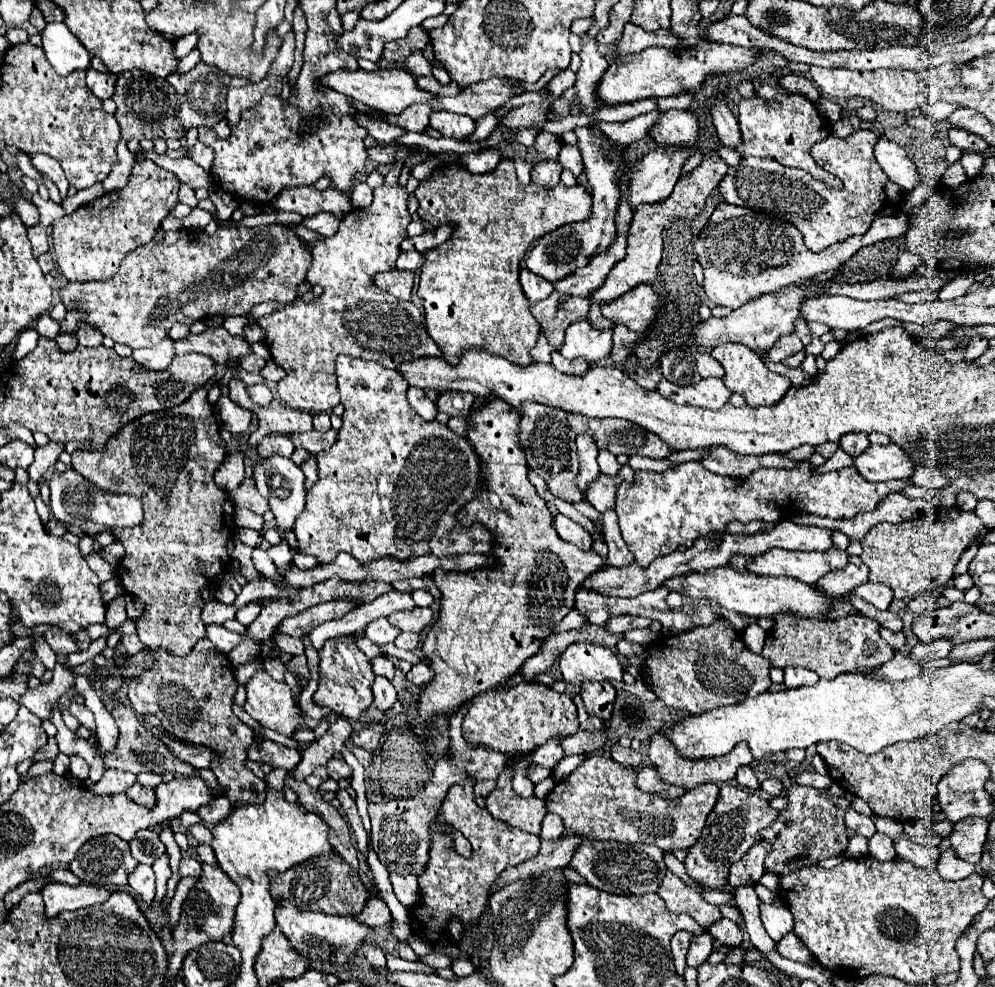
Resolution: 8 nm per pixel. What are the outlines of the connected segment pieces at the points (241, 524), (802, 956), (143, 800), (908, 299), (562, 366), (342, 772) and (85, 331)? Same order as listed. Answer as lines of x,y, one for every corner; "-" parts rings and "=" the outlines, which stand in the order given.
235,508
235,524
237,524
237,528
261,530
263,528
263,516
257,516
255,512
251,512
247,508
=
787,934
785,938
782,938
779,944
775,946
775,950
785,956
785,958
791,958
795,962
803,962
803,964
815,964
815,958
813,954
809,952
809,948
803,944
803,940
795,938
795,934
=
137,782
127,790
127,796
129,796
135,804
145,806
145,808
153,808
153,804
157,804
155,788
151,788
151,786
141,786
141,784
137,784
=
920,291
920,292
911,292
899,295
896,299
901,300
902,302
913,304
916,302
922,302
922,300
935,300
937,295
932,293
=
553,352
553,366
559,372
571,374
571,376
583,376
589,370
589,364
585,360
567,360
559,352
=
337,758
329,760
327,772
329,772
329,778
333,778
333,780
341,780
341,778
349,778
351,776
349,764
345,760
337,760
=
79,324
77,326
77,338
79,338
79,344
83,344
83,346
99,346
101,342
103,342
103,336
101,336
101,332
97,332
91,324

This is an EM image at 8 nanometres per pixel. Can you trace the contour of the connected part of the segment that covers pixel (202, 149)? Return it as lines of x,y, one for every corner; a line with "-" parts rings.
197,142
193,152
191,152
191,160
195,160
199,166
203,166
207,172
211,172
211,168
213,168
213,148

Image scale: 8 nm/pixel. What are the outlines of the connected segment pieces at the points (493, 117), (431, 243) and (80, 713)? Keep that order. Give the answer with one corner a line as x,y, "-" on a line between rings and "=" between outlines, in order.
497,110
487,112
483,118
475,120
475,124
477,124
477,128
475,128
475,132
473,132
473,136
471,136
469,140
483,142
483,140
493,132
493,128
495,128
495,124
497,124
=
441,224
439,228
435,230
429,230
421,236
415,236
415,238
407,238
403,244
401,244
401,250
417,250
417,252
427,252
431,248
437,248
439,244
443,244
451,232
453,232
453,226
455,224
=
71,702
69,704
69,712
85,726
85,728
89,728
91,730
91,734
93,734
93,738
91,738
91,742
93,742
93,746
97,748
97,728
95,728
95,720
93,720
93,714
91,714
91,710
87,708
87,706
83,706
83,704
77,704
77,702

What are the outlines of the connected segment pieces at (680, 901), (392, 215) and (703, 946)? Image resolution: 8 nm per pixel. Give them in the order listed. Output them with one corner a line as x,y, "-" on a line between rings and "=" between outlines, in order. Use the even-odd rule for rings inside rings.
667,872
667,876
663,878
663,884
657,890
657,894
665,900
667,910
675,914
685,912
693,920
697,920
703,928
709,928
713,922
721,918
721,912
717,906
705,902
699,892
695,892
691,886
687,886
681,878
677,878
671,872
=
403,162
393,164
391,172
385,176
383,186
373,190
375,198
369,208
351,210
343,216
343,222
335,236
313,242
313,264
307,272
307,282
319,284
323,288
323,294
309,304
303,300
295,300
283,310
277,310
261,318
261,328
265,332
265,342
271,350
271,356
287,372
287,376
279,382
277,394
289,408
307,412
329,412
329,408
340,404
340,394
335,380
335,358
339,354
349,354
361,360
373,360
385,368
399,368
403,362
411,362
425,356
443,356
439,346
429,338
425,330
423,312
413,302
397,300
395,296
389,296
389,292
381,292
381,288
373,284
373,278
378,272
395,269
395,260
401,252
399,244
407,238
407,226
411,222
411,214
407,210
407,194
414,193
419,181
410,176
405,188
401,188
397,184
401,168
=
705,932
701,936
693,936
689,952
687,952
687,966
699,966
701,962
705,962
709,958
709,954
713,952
711,948
711,934

